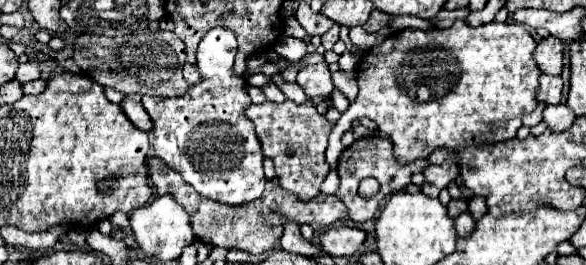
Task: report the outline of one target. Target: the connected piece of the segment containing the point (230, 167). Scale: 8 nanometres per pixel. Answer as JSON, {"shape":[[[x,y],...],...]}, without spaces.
{"shape":[[[212,28],[206,32],[206,36],[198,44],[198,66],[204,80],[200,84],[194,84],[188,88],[184,96],[178,98],[160,98],[160,96],[142,96],[144,110],[148,112],[152,120],[152,152],[162,162],[166,162],[172,170],[180,172],[182,178],[196,188],[198,194],[204,198],[228,204],[228,206],[240,206],[256,200],[264,192],[264,170],[262,170],[262,148],[254,132],[254,124],[244,116],[244,108],[248,108],[252,102],[244,90],[246,80],[232,74],[236,56],[236,36],[234,32],[228,32],[226,28]]]}

